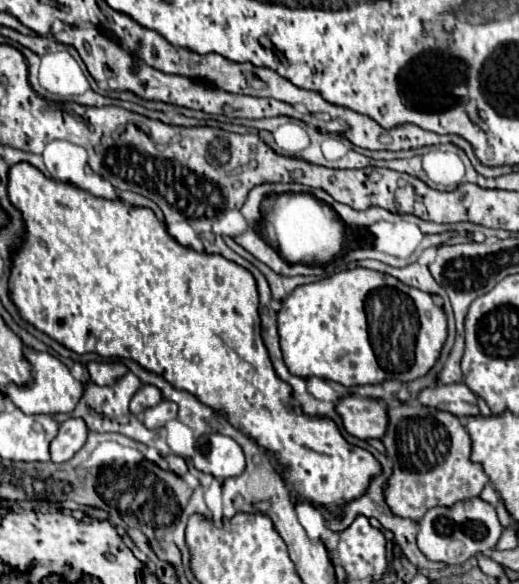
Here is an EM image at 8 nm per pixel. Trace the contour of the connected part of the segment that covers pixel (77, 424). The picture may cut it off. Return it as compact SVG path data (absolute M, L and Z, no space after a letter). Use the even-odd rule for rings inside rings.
M67 419L59 425L57 437L51 441L51 461L69 461L87 441L87 425L83 419Z

